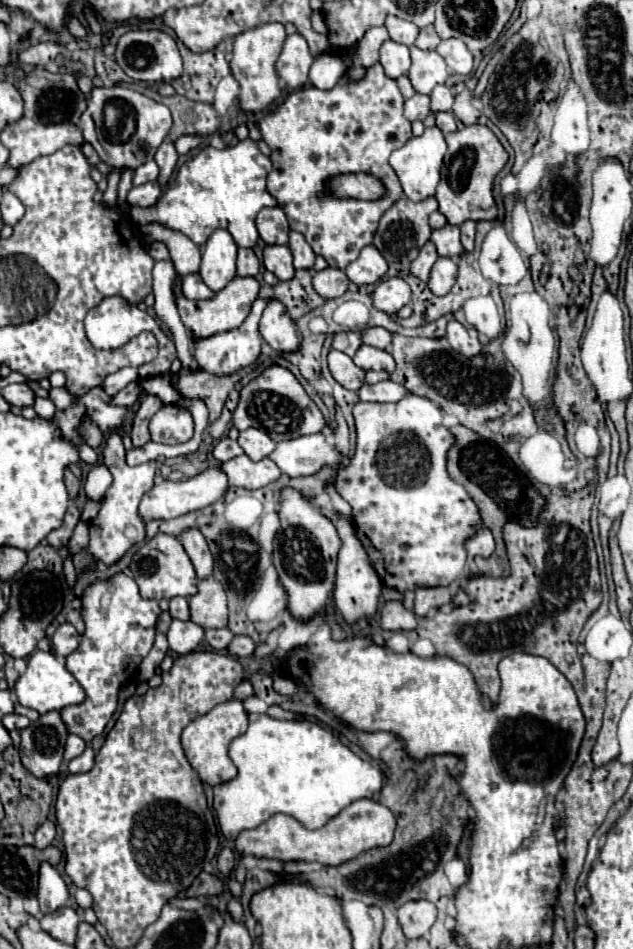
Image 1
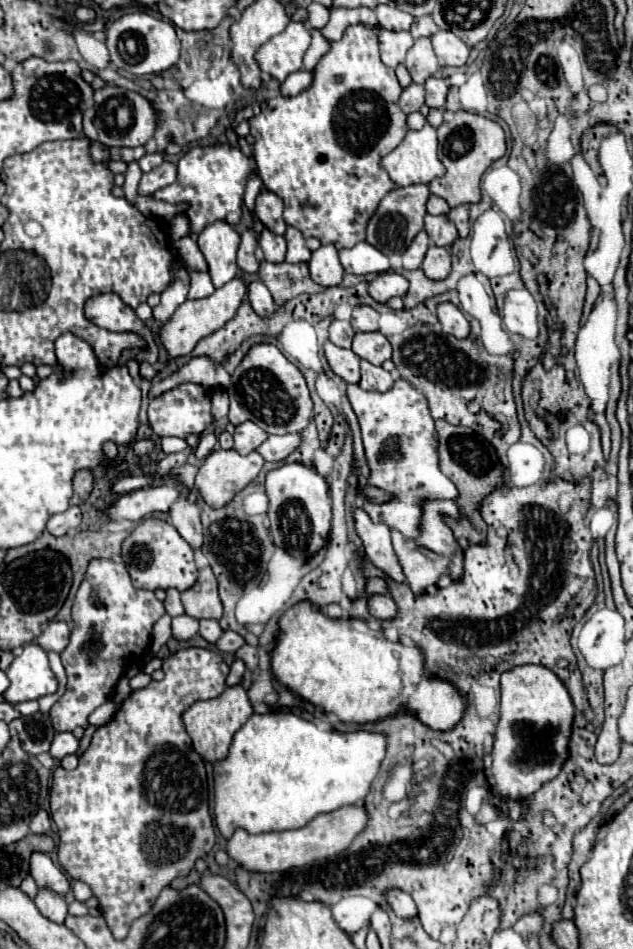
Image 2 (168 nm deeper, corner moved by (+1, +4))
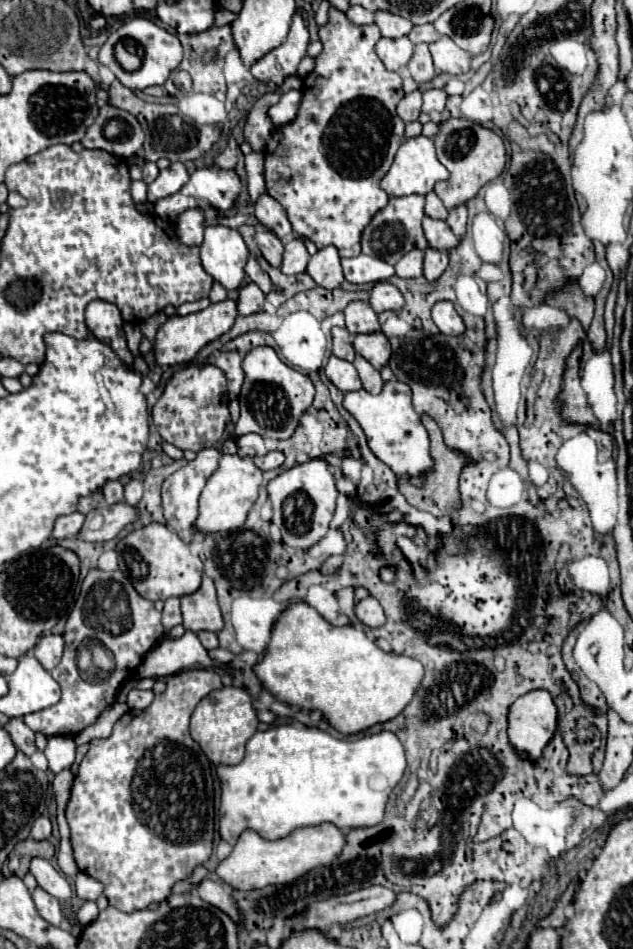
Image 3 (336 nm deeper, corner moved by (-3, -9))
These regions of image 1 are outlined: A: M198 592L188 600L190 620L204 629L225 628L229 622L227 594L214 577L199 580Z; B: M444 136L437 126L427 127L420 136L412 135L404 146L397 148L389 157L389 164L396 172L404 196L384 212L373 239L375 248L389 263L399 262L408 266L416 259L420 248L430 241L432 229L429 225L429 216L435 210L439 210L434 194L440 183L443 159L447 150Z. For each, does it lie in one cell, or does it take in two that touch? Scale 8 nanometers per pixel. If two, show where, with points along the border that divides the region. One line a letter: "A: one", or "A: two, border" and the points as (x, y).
A: one
B: two, border (404, 196), (414, 201), (424, 199), (430, 195), (433, 196)

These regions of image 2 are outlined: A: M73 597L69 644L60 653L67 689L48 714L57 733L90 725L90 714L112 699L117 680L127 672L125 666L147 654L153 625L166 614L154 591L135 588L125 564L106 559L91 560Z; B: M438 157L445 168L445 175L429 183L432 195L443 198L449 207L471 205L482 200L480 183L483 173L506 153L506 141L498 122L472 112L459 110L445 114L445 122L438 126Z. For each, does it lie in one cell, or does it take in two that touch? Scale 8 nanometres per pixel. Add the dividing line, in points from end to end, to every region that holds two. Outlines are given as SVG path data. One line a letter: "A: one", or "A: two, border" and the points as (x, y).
A: one
B: one

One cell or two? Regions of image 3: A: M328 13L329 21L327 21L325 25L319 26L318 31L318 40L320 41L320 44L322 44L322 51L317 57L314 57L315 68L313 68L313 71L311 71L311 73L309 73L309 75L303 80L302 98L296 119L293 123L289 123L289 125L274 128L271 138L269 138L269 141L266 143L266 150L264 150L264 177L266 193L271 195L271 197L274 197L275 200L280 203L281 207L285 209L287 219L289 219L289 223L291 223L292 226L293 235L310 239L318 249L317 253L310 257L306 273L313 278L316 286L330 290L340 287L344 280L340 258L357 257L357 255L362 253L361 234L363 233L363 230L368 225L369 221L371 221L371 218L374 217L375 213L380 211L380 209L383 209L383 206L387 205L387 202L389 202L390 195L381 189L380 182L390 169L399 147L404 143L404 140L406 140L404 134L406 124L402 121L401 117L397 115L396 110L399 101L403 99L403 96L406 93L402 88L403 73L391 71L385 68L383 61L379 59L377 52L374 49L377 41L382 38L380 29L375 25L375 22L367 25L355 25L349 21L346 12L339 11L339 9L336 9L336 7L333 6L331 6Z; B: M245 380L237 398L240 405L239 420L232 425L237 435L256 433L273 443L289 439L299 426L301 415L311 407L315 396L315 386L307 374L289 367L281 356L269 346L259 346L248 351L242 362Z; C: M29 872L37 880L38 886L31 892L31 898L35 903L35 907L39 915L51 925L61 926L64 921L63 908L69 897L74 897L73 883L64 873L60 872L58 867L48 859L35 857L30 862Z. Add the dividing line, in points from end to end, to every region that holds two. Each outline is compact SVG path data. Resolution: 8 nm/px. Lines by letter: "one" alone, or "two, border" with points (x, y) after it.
A: two, border (318, 249), (332, 245), (340, 257)
B: one
C: two, border (38, 886), (52, 894), (63, 904)

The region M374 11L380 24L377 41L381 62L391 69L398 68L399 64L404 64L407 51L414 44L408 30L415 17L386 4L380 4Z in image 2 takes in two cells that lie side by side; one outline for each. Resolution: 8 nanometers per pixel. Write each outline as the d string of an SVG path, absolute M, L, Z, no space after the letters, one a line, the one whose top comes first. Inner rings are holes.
M380 4L374 8L380 29L391 30L393 32L408 31L415 21L415 17L407 12L403 12L398 8Z
M380 29L377 41L381 62L391 69L404 64L407 51L414 44L414 38L409 31L393 32L385 29Z

